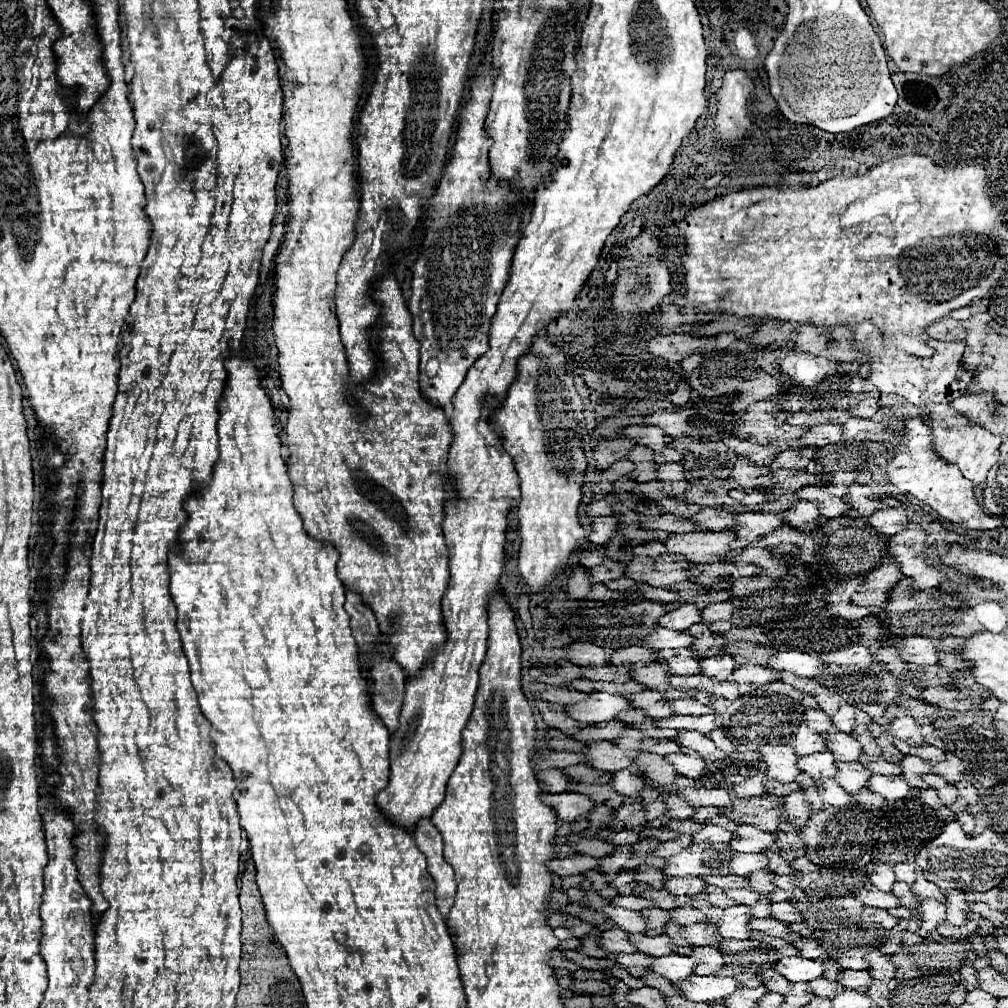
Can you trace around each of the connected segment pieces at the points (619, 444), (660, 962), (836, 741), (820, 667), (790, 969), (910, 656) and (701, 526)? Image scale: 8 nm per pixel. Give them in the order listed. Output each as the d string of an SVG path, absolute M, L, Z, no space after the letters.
M617 438L617 440L603 440L593 446L593 458L595 458L595 468L605 470L613 462L625 458L629 450L635 446L633 440L627 438Z
M679 954L653 958L649 964L649 970L661 974L663 978L667 978L671 982L679 982L679 980L689 978L693 974L693 968L695 968L695 962L689 956L679 956Z
M835 732L827 738L827 752L831 752L835 760L843 760L843 762L855 762L863 754L859 742L843 732Z
M777 652L767 662L767 668L785 670L801 678L819 678L825 674L825 664L819 660L817 654L805 654L805 652Z
M781 956L773 968L777 974L787 978L789 982L809 982L815 978L821 978L823 974L823 962L819 960L807 960L799 956Z
M907 636L897 644L899 656L903 662L913 664L937 664L935 640L923 636Z
M703 508L697 514L689 516L689 520L697 526L697 532L719 532L727 526L733 526L733 514L723 512L721 508Z

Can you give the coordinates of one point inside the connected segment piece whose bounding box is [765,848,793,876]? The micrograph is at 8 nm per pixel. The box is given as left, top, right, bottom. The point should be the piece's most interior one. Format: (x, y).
(777, 865)

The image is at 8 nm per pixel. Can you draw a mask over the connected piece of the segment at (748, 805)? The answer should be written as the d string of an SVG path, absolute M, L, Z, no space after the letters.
M761 794L757 798L741 798L741 800L733 800L733 804L727 804L723 808L723 816L735 822L753 824L765 832L775 832L779 822L785 822L781 804L783 798L767 796L767 794Z

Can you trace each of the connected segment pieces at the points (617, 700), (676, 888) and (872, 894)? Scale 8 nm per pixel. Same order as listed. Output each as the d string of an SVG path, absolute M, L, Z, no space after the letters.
M591 692L585 700L565 706L565 714L581 724L609 722L623 710L629 710L627 698L609 692Z
M671 876L665 880L663 890L667 890L669 894L675 896L693 896L705 890L705 882L697 876Z
M873 886L869 888L861 888L859 892L853 894L861 904L867 904L867 906L873 906L873 908L897 908L897 898L891 894L891 892L881 892Z

